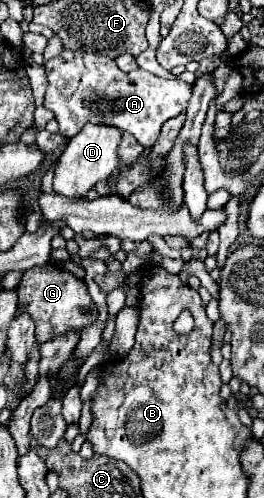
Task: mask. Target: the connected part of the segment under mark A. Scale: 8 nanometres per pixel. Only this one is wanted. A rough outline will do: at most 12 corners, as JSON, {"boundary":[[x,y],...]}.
{"boundary":[[63,50],[43,106],[65,138],[87,122],[151,148],[191,84]]}

